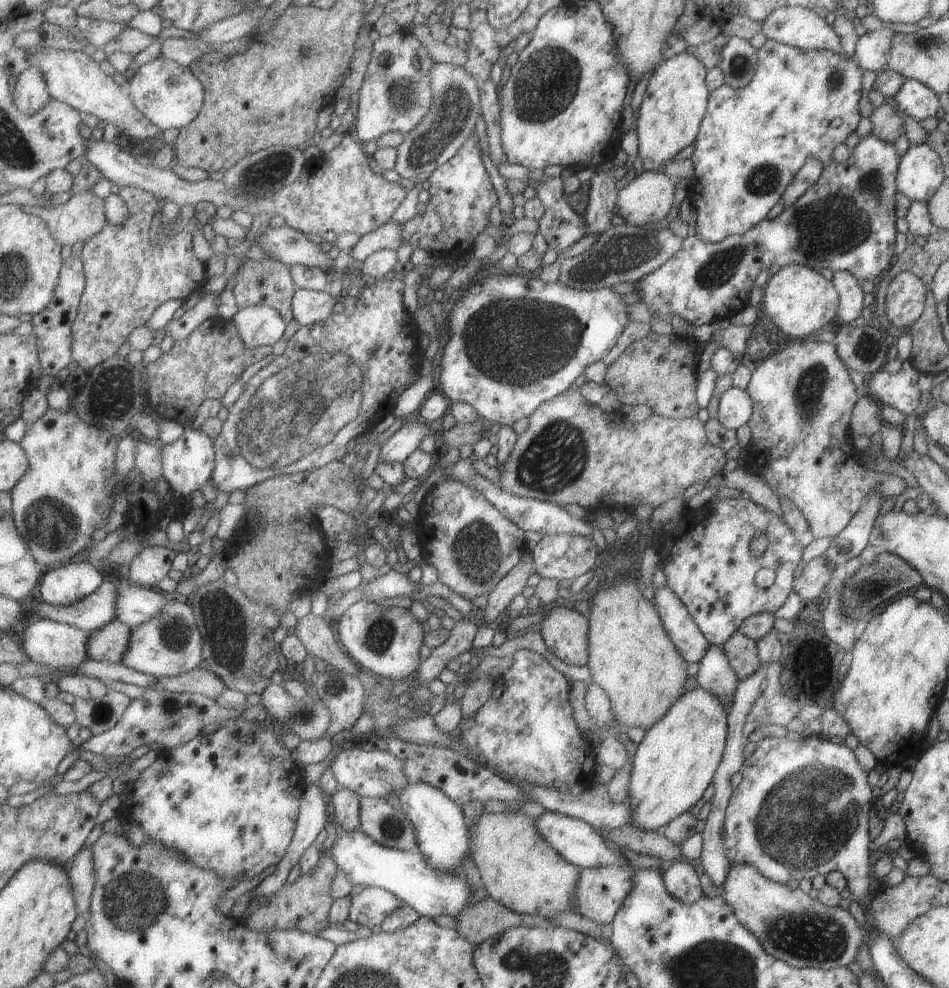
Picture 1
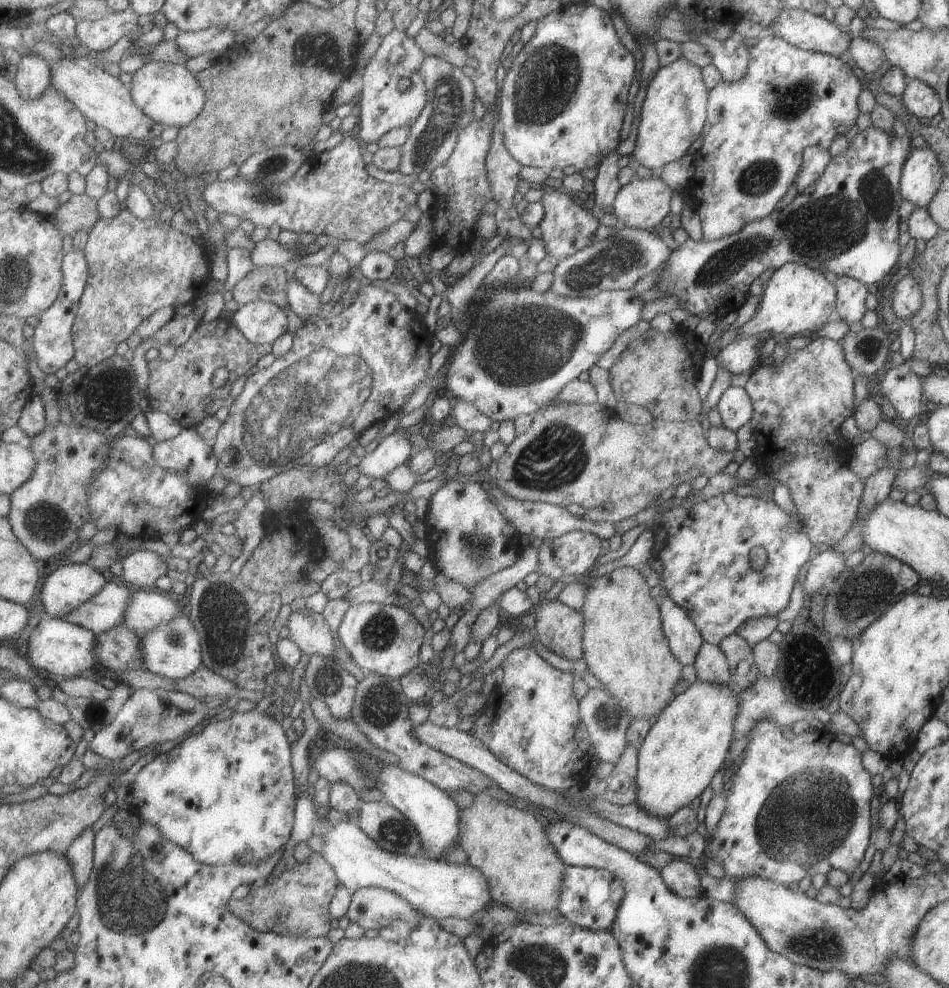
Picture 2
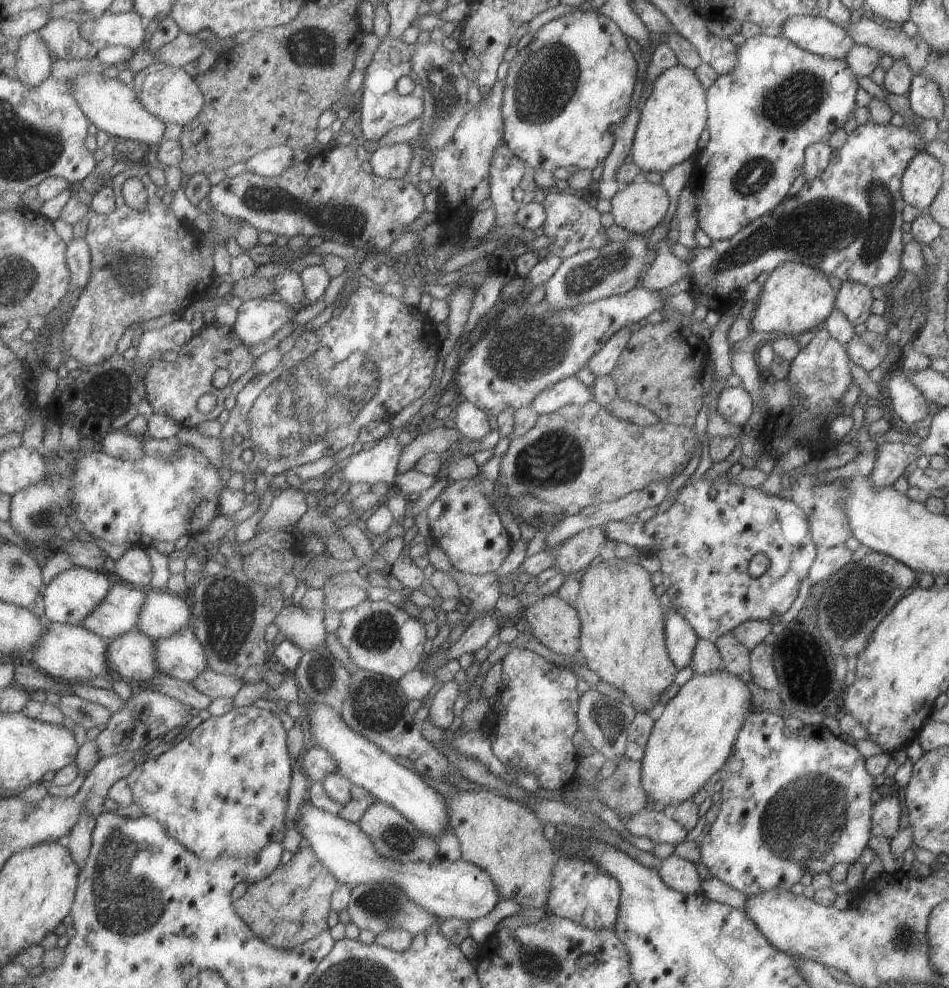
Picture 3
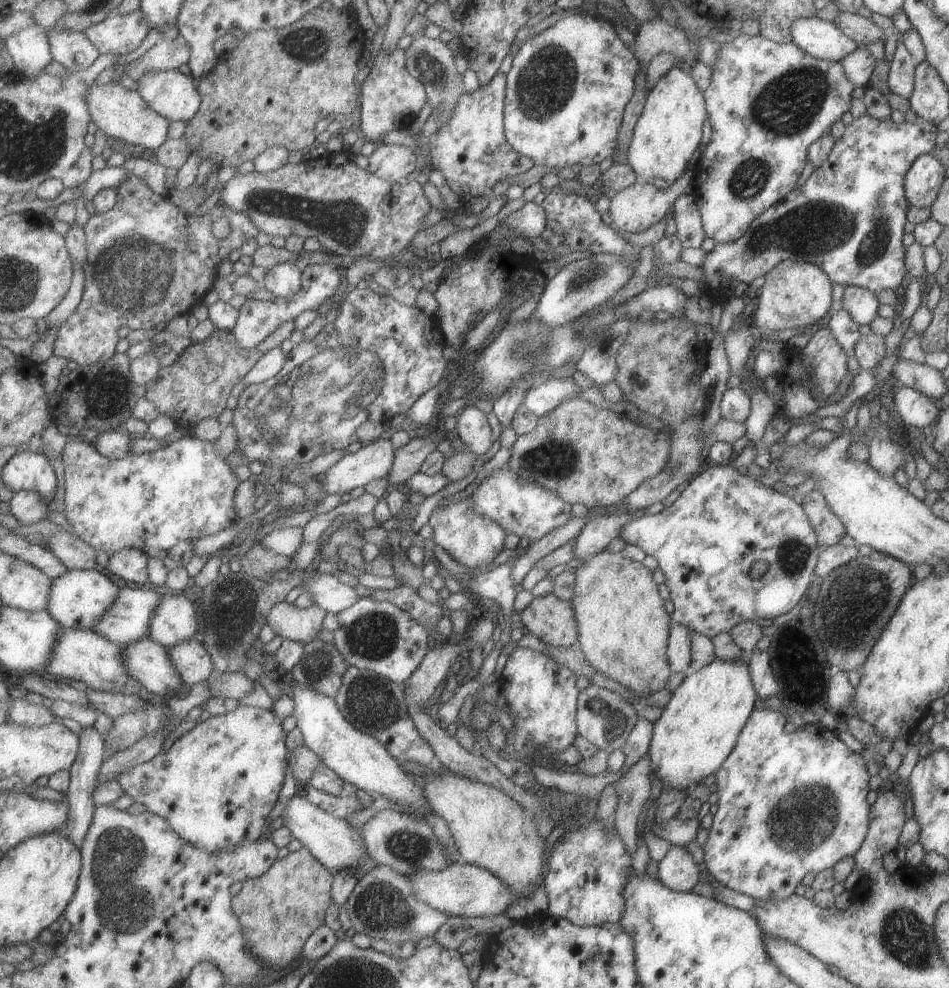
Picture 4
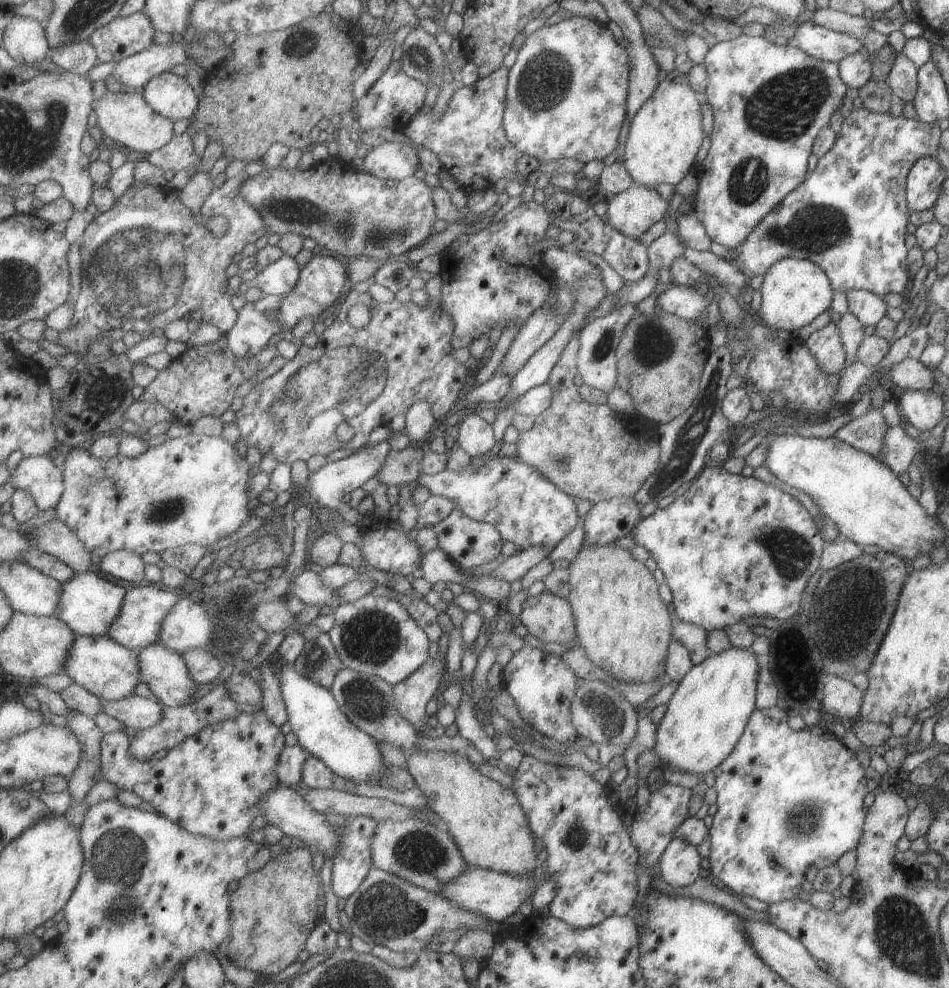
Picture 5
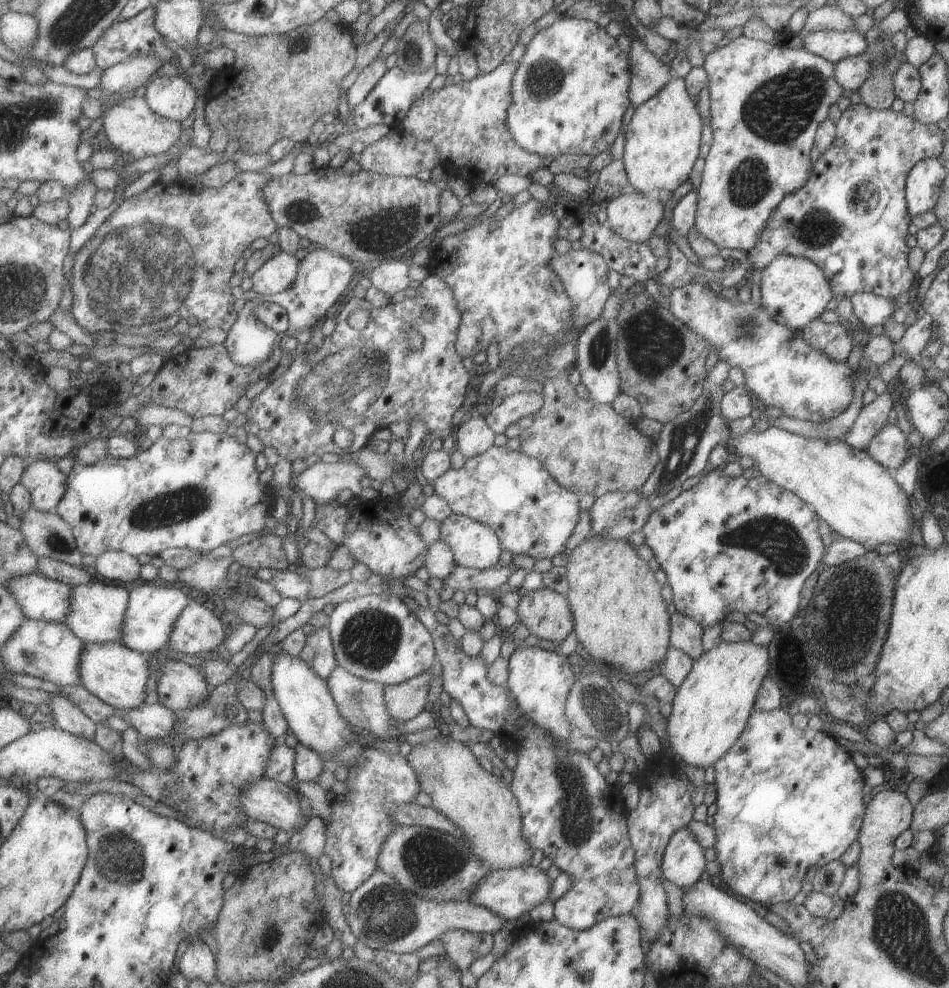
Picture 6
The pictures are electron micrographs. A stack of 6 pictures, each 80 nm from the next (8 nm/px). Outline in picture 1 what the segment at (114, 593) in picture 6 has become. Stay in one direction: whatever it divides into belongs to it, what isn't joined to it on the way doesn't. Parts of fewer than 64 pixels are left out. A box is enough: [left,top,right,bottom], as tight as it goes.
[40,559,105,606]

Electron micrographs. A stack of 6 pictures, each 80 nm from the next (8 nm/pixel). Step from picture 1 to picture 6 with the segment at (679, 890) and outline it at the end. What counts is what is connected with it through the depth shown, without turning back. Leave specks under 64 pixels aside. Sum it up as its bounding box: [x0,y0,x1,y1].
[661,826,704,889]

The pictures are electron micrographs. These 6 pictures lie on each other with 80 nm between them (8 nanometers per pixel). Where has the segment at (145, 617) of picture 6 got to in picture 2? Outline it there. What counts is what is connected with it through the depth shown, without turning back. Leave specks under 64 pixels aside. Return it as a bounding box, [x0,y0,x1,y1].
[61,582,134,636]

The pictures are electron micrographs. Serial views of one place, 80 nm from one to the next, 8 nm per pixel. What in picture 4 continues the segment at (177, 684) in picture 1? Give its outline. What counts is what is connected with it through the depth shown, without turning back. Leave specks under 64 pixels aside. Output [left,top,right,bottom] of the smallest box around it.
[207,672,253,700]

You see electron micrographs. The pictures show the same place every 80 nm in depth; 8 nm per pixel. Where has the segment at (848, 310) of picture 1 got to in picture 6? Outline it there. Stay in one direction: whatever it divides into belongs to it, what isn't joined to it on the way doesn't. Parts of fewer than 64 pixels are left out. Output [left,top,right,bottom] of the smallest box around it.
[850,293,897,328]

